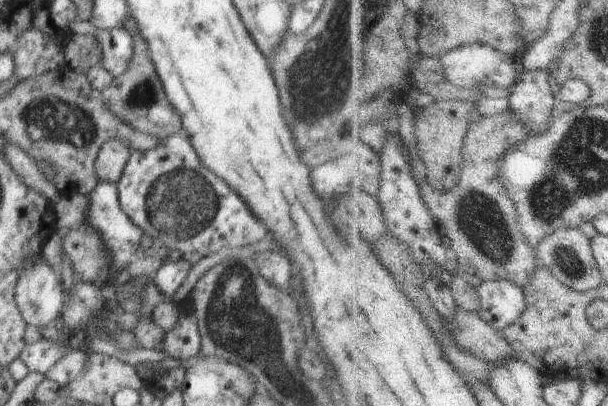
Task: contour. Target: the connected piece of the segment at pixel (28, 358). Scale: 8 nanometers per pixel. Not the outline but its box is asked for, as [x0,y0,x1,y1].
[19,337,71,374]

